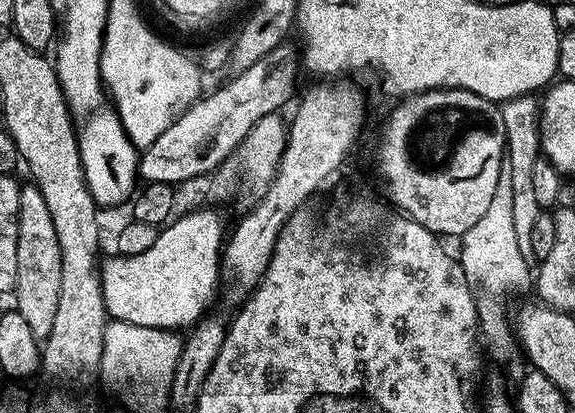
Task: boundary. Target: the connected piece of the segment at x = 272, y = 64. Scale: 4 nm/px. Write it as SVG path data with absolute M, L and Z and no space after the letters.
M284 42L276 50L260 58L260 62L233 75L233 79L228 84L216 89L211 96L206 94L195 100L154 142L144 148L138 166L139 177L146 184L164 182L175 186L181 186L185 180L194 180L197 176L209 177L236 150L240 142L243 142L260 118L284 109L283 107L290 100L290 95L294 92L294 87L298 84L298 68L300 72L300 56L295 45L293 48L290 42Z

